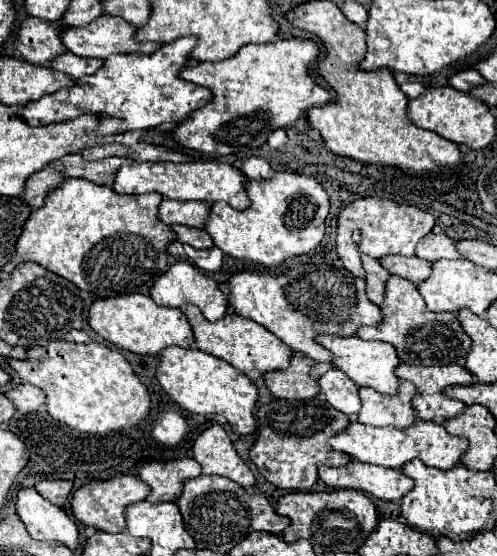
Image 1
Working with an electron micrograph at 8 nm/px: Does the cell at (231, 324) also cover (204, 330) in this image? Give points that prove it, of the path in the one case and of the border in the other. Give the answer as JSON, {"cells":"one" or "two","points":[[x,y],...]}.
{"cells":"one","points":[[222,331]]}

